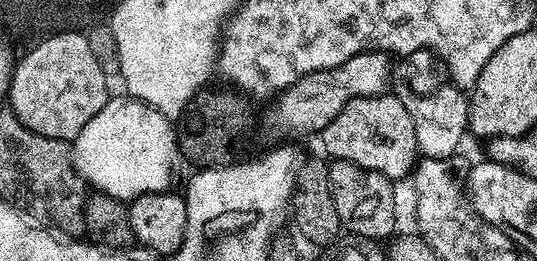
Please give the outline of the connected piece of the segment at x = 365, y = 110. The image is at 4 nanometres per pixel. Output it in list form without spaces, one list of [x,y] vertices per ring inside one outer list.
[[[392,93],[350,101],[350,105],[346,105],[346,109],[319,132],[318,139],[324,142],[325,156],[350,161],[362,169],[382,173],[393,181],[407,180],[418,162],[414,121],[406,105]]]

